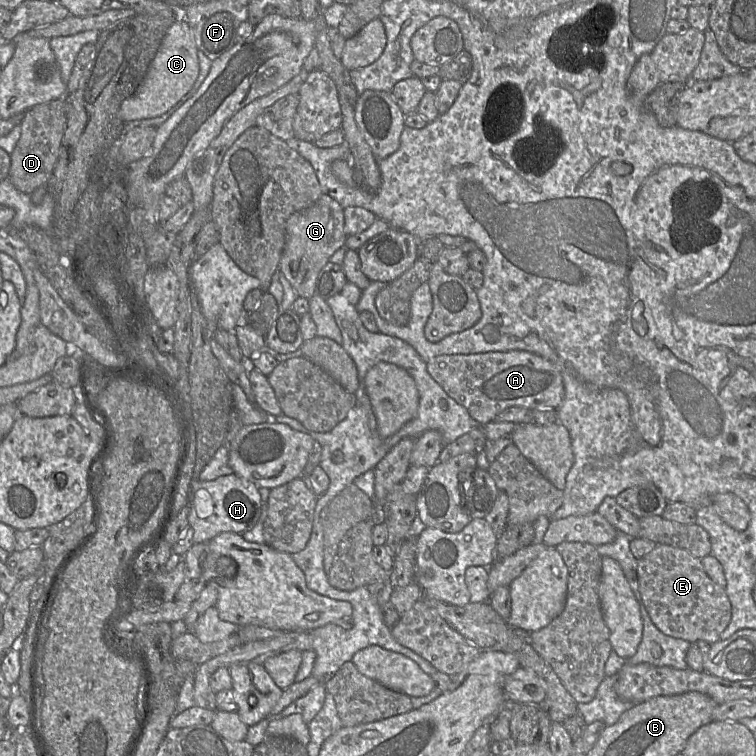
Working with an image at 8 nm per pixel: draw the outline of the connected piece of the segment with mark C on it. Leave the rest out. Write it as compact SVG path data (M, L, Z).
M178 18L167 30L149 69L136 92L121 104L124 122L154 118L166 113L194 85L199 74L198 48L184 18Z

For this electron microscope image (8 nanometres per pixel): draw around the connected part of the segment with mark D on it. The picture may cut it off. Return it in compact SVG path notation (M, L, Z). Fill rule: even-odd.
M64 99L50 100L30 108L24 113L20 123L21 135L11 153L9 179L13 185L21 192L31 194L40 186L46 186L52 176L55 164L58 159L60 145L66 129L66 103Z

